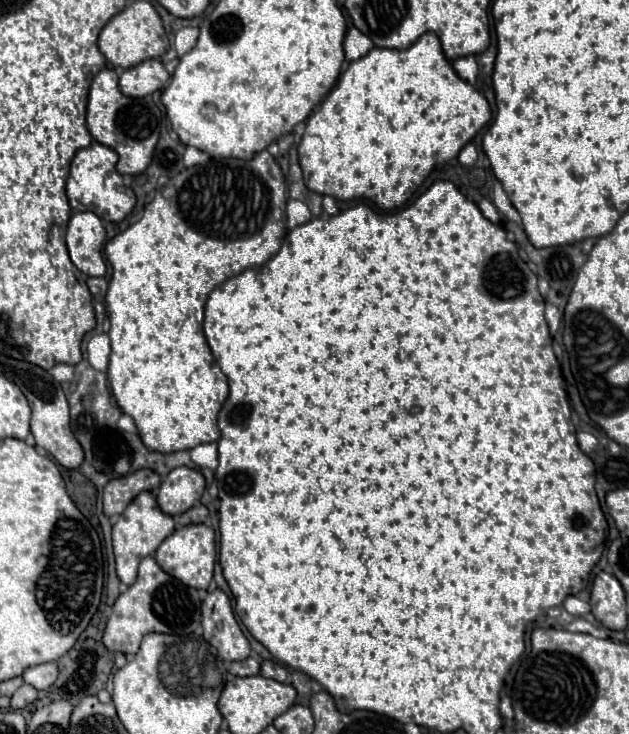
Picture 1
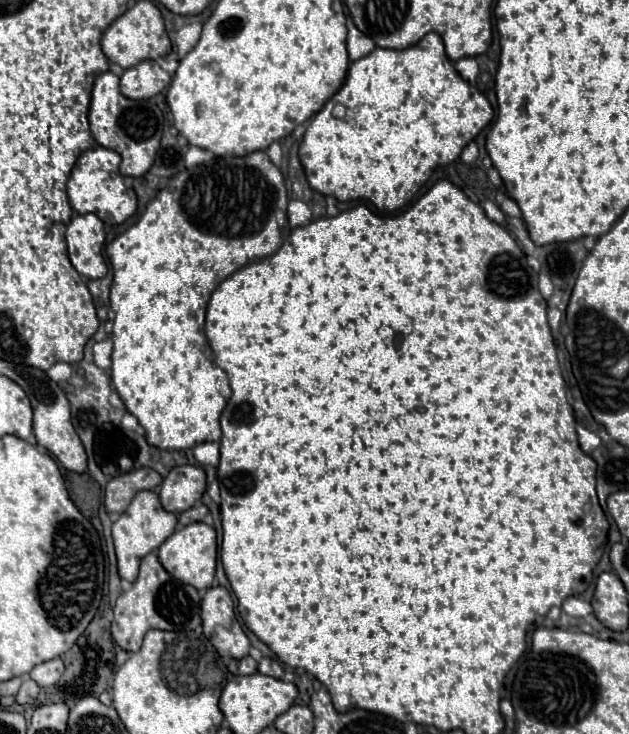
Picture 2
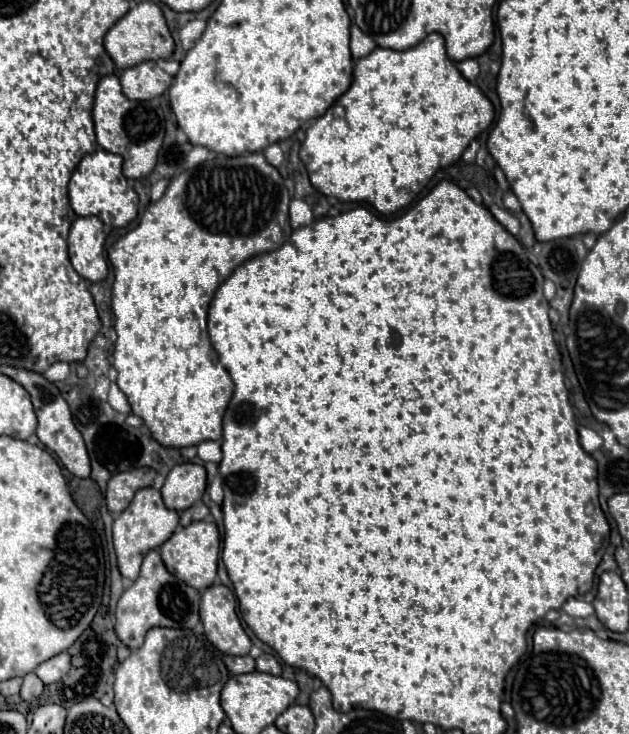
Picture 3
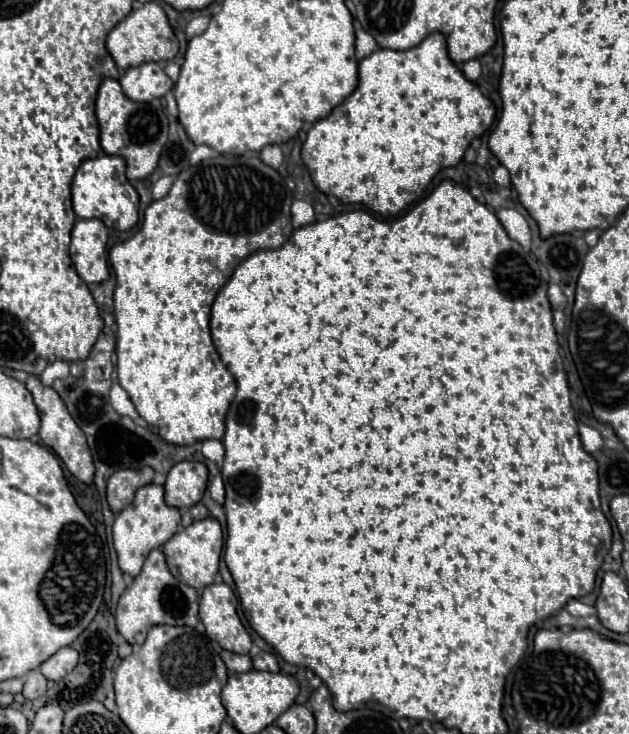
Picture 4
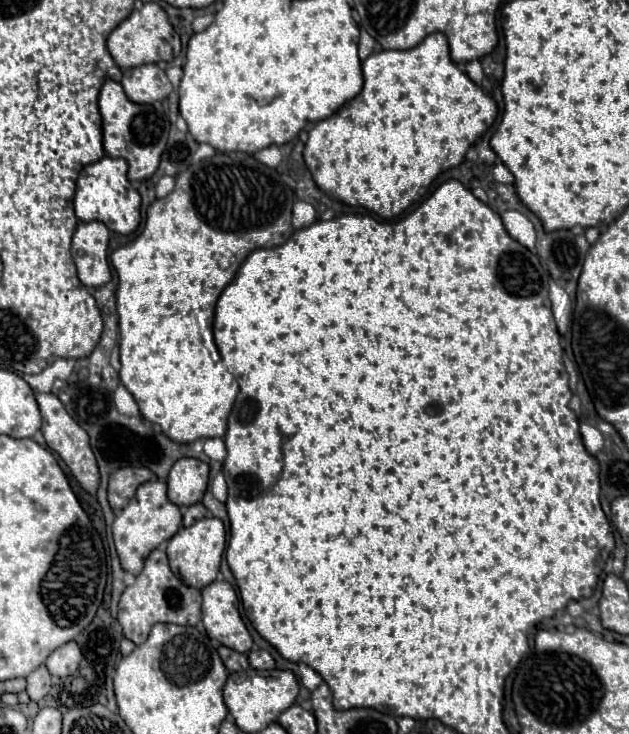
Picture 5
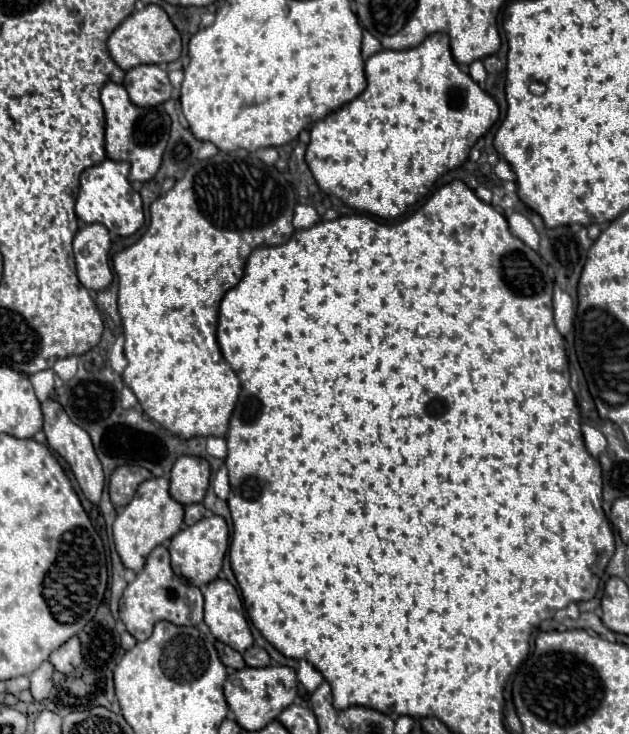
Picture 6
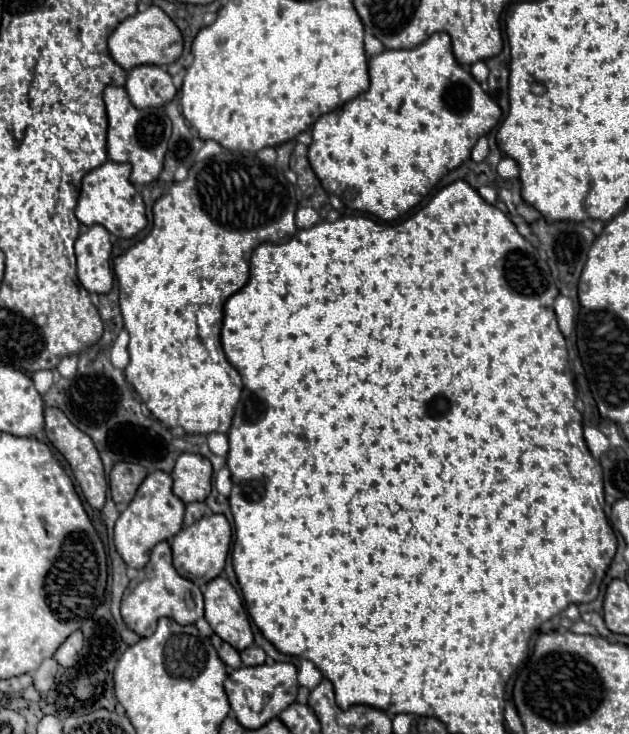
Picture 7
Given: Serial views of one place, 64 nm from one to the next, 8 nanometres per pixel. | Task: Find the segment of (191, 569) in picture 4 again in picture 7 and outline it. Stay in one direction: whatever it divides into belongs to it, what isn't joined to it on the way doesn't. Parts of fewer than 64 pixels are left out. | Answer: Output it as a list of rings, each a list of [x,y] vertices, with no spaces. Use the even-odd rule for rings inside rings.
[[[212,514],[206,518],[200,518],[188,528],[182,528],[174,540],[172,540],[172,558],[174,558],[174,568],[182,578],[192,580],[194,584],[202,586],[214,580],[226,562],[226,556],[230,552],[230,542],[232,542],[232,528],[222,514]]]

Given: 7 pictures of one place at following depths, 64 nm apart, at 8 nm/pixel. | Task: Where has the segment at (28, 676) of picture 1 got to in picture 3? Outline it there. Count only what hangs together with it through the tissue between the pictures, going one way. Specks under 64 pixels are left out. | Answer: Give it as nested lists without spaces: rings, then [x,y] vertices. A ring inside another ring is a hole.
[[[62,652],[62,654],[58,654],[58,656],[54,656],[54,658],[46,660],[46,662],[42,662],[42,664],[34,670],[34,674],[36,674],[44,684],[54,684],[54,682],[62,680],[62,676],[64,676],[68,670],[70,670],[70,656],[68,656],[68,652]]]

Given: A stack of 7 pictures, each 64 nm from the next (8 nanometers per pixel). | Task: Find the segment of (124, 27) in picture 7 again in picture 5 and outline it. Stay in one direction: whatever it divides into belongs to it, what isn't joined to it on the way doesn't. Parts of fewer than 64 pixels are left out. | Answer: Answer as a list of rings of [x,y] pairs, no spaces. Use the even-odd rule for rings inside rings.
[[[148,2],[140,10],[134,10],[126,20],[122,20],[108,36],[108,52],[120,70],[136,68],[148,62],[172,62],[180,54],[180,38],[168,22],[166,12],[156,4]]]

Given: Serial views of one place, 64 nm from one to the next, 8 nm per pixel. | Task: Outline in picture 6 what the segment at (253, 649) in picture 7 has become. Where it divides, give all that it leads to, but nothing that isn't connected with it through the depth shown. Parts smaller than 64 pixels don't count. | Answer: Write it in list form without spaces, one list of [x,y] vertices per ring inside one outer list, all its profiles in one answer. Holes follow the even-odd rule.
[[[252,646],[244,652],[244,660],[248,666],[252,668],[264,668],[264,666],[270,666],[270,656],[266,654],[264,648],[258,648],[258,646]]]

